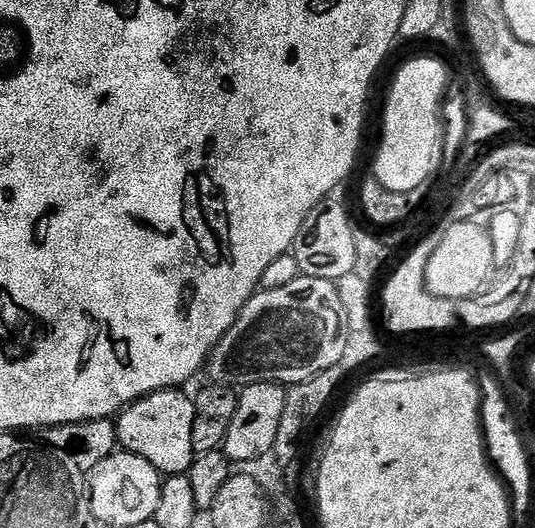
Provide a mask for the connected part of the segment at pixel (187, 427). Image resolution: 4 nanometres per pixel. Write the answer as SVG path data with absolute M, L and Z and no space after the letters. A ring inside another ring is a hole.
M172 389L169 391L154 391L151 395L146 395L145 398L139 399L135 403L130 403L128 407L123 408L117 416L115 423L115 433L117 436L117 443L124 452L129 454L136 454L138 457L143 457L146 461L156 467L159 473L163 476L169 475L186 475L191 470L191 462L195 460L196 454L193 449L193 417L195 416L195 400L190 394L186 395L186 390Z

